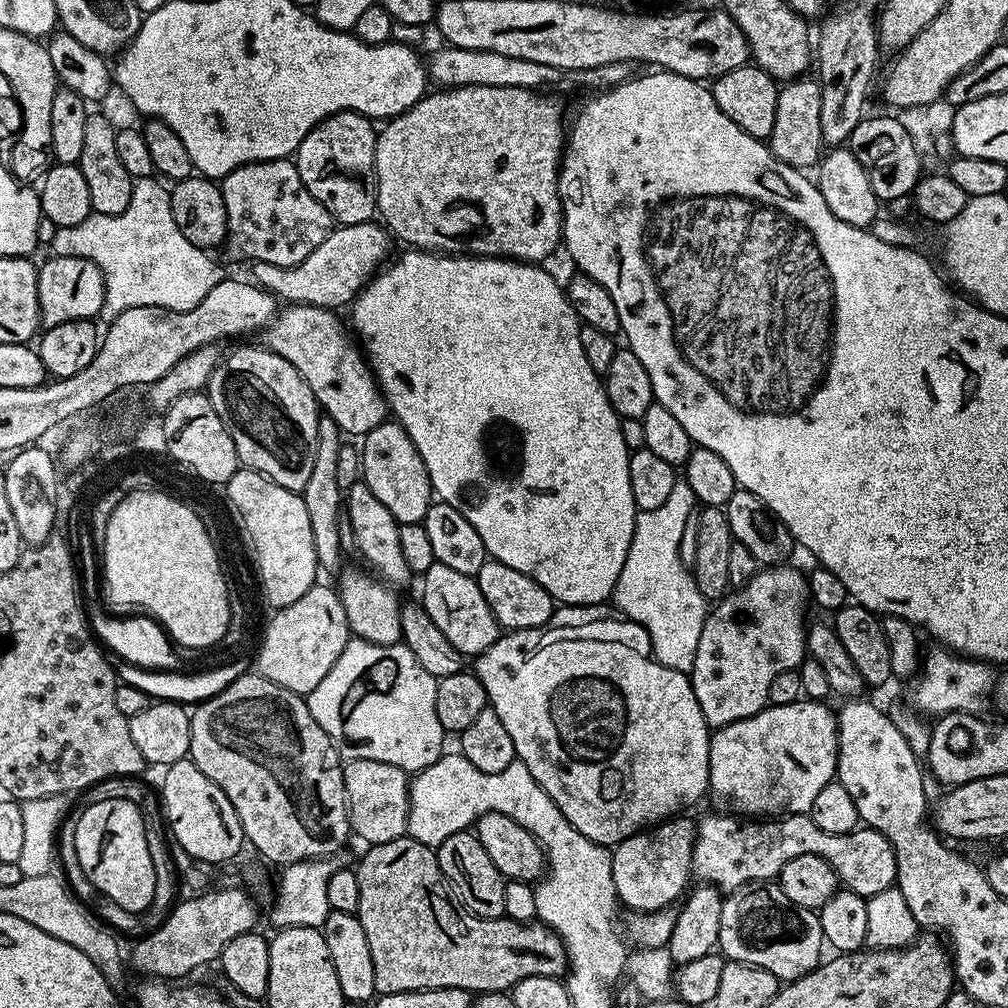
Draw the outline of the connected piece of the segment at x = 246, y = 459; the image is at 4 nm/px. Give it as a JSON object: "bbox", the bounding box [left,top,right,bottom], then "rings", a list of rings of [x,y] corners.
{"bbox":[206,348,322,493],"rings":[[[236,348],[217,364],[208,380],[206,395],[218,418],[222,418],[222,426],[226,426],[230,438],[234,438],[237,461],[243,467],[252,468],[278,482],[278,486],[286,486],[286,490],[303,493],[306,481],[314,471],[314,454],[318,454],[322,412],[302,374],[298,374],[298,370],[294,370],[286,358],[274,354],[269,348]]]}

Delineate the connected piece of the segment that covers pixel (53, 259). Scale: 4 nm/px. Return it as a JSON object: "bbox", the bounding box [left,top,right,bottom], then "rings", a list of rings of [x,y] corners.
{"bbox":[38,255,104,329],"rings":[[[49,255],[49,260],[38,268],[38,306],[40,323],[45,329],[62,322],[92,320],[99,314],[104,301],[104,280],[102,270],[93,261],[78,257]]]}

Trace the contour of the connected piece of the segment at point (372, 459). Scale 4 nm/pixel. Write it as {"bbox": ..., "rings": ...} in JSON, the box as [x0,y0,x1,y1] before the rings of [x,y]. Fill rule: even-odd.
{"bbox":[359,422,434,524],"rings":[[[385,422],[370,430],[362,438],[362,451],[359,453],[362,465],[362,480],[368,488],[390,510],[397,524],[418,524],[423,521],[434,500],[432,483],[422,462],[422,454],[410,442],[410,434],[395,422]]]}

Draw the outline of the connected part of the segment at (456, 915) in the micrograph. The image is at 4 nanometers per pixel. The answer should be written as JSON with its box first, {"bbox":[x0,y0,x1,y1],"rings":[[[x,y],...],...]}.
{"bbox":[355,834,568,996],"rings":[[[405,834],[390,842],[373,844],[367,851],[368,853],[360,860],[360,868],[355,869],[358,878],[358,910],[355,915],[359,916],[362,922],[362,930],[366,930],[366,942],[370,942],[370,958],[374,958],[374,986],[380,996],[399,992],[421,992],[427,988],[461,988],[473,994],[507,993],[515,984],[522,982],[522,978],[534,978],[535,976],[560,978],[565,975],[568,956],[564,952],[564,943],[557,938],[551,928],[545,928],[539,922],[523,924],[517,920],[510,920],[505,915],[498,917],[497,920],[483,920],[481,916],[475,916],[473,912],[469,912],[467,908],[458,903],[448,881],[444,879],[435,851],[415,840],[413,836]]]}

